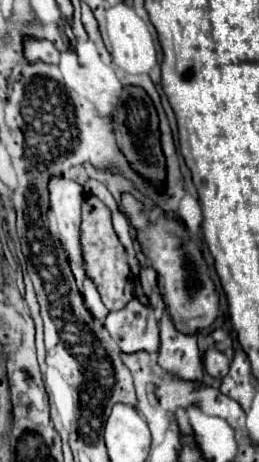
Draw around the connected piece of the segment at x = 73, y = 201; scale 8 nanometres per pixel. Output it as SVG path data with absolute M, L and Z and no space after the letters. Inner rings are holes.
M50 175L48 191L50 191L50 207L54 211L58 225L60 245L82 267L82 249L78 243L78 233L80 233L80 205L84 199L84 189L72 179Z

